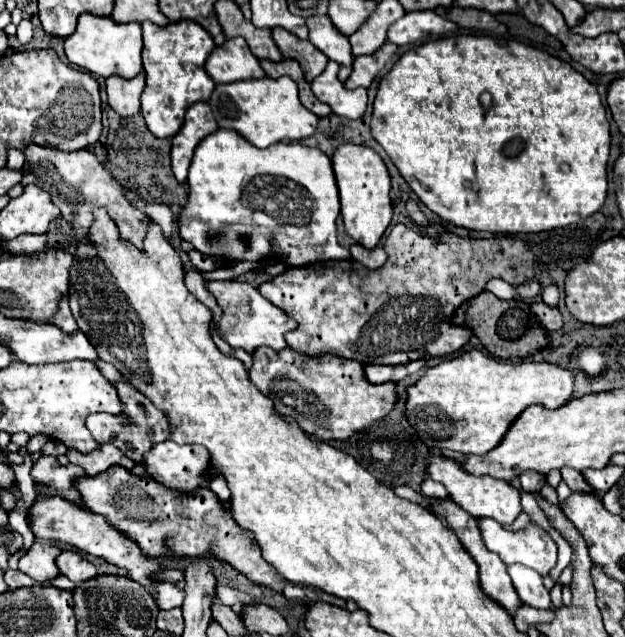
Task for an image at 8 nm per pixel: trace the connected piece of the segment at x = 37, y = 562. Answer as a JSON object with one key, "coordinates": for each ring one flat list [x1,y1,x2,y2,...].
{"coordinates":[[35,540,29,552,19,560,19,570,25,572,35,582,47,584,49,580,59,576,59,568,55,558,59,556,59,548,47,540]]}

